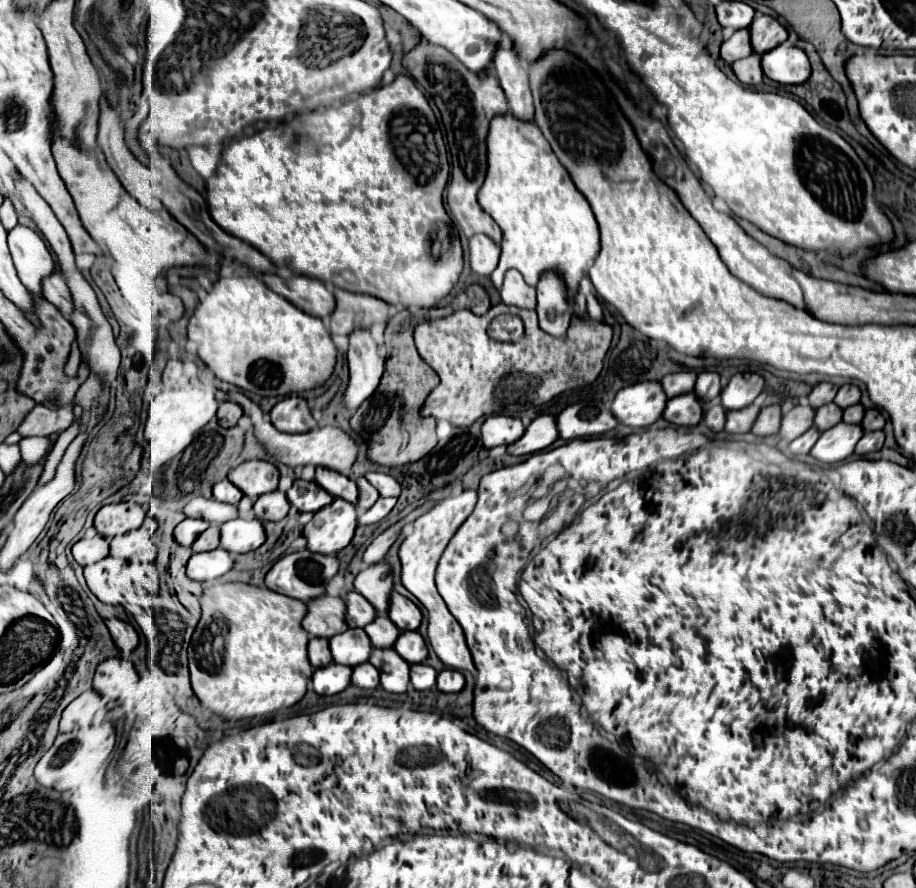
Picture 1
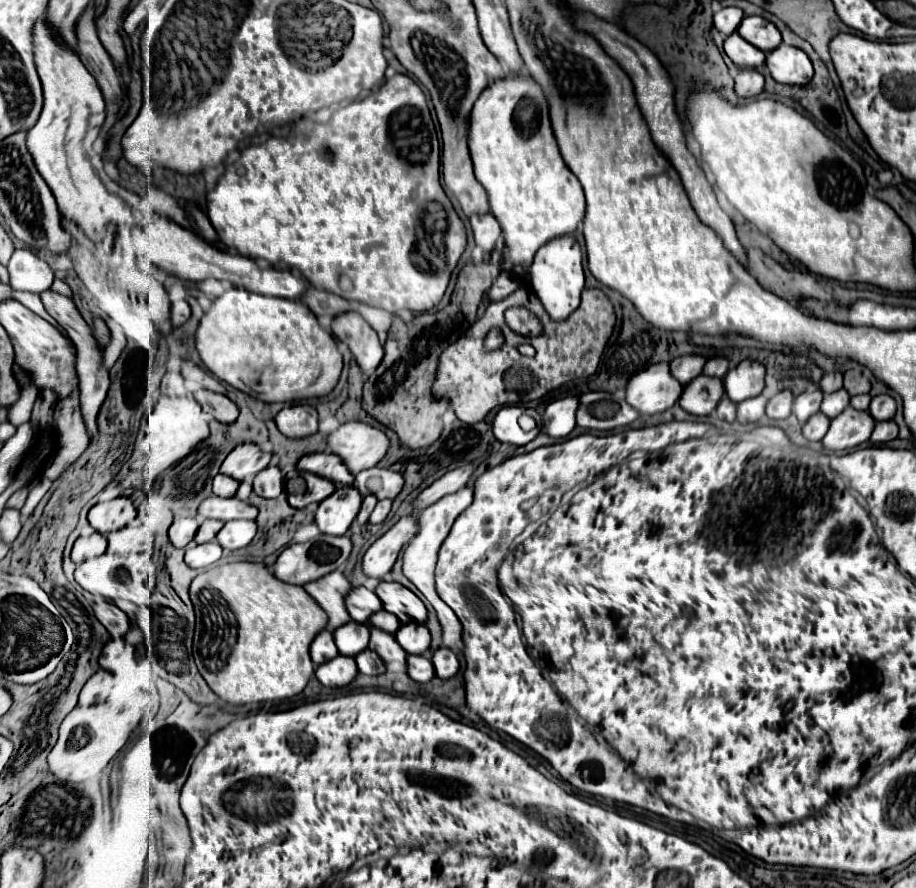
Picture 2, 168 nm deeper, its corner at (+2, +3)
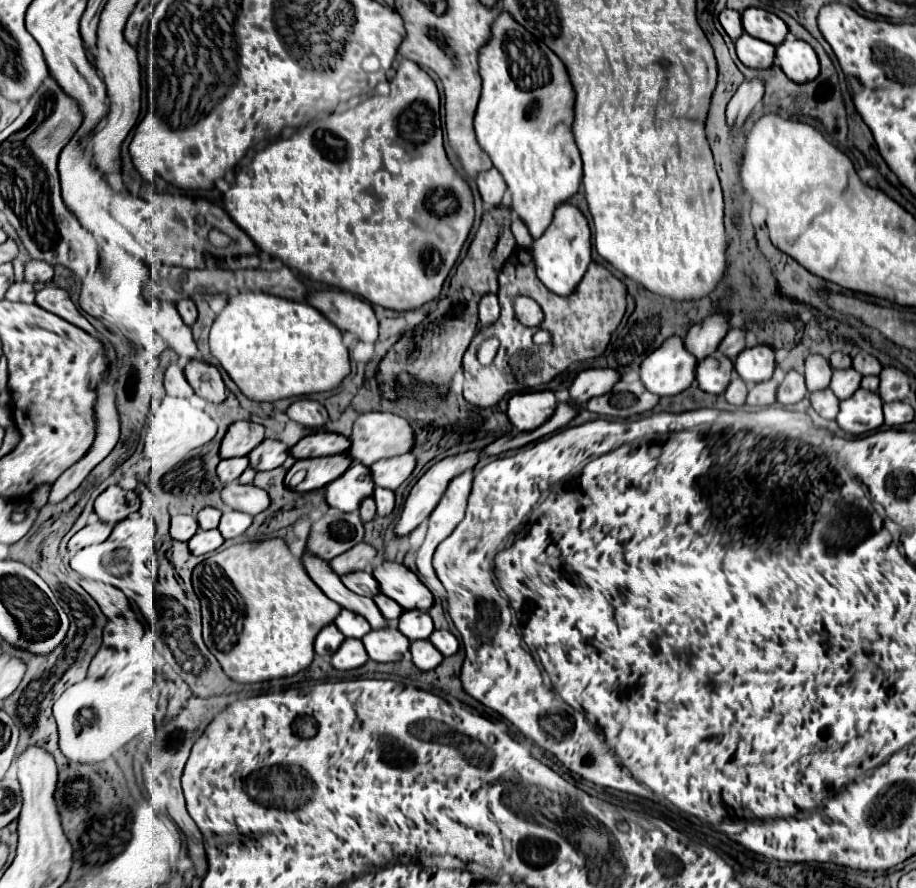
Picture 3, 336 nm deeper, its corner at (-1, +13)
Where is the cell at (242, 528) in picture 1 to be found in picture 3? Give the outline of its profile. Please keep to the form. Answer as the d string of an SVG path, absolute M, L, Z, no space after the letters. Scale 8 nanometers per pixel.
M225 511L223 517L221 517L221 523L219 523L219 531L225 539L235 539L235 537L241 537L247 527L251 525L253 517L247 515L247 513L241 513L241 511Z

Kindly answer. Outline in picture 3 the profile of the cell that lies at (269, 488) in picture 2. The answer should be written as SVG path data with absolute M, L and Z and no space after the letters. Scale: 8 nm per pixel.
M265 437L263 443L259 443L257 449L249 453L249 461L255 471L267 471L267 469L275 469L283 465L287 455L289 455L289 449L283 441Z

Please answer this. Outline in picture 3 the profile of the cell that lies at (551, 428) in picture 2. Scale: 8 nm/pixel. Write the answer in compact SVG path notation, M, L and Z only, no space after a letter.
M609 367L603 369L585 369L577 375L575 383L569 389L569 401L573 405L583 405L591 397L605 395L607 391L613 389L613 385L621 379L621 373Z

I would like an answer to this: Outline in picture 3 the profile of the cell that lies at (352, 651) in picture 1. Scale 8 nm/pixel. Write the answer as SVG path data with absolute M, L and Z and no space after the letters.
M341 609L339 617L335 619L335 625L339 627L339 631L345 637L353 637L353 639L361 639L363 635L367 635L371 631L369 623L365 623L365 619L361 619L361 615L357 615L349 609Z

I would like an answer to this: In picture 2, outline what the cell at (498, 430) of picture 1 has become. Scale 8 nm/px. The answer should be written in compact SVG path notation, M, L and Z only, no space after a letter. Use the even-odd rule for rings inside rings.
M502 407L492 423L492 433L500 443L510 443L510 445L526 445L540 433L540 415L536 415L532 409L522 409L522 407ZM520 415L532 415L538 421L538 427L532 431L522 431L518 425Z

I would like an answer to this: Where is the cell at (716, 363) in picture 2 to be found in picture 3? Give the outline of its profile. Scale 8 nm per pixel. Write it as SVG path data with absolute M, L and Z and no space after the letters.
M739 327L729 329L729 333L725 335L725 339L723 339L721 345L719 345L719 351L721 351L725 357L729 357L731 361L735 361L737 355L739 355L743 349L745 349L745 331L739 329Z

